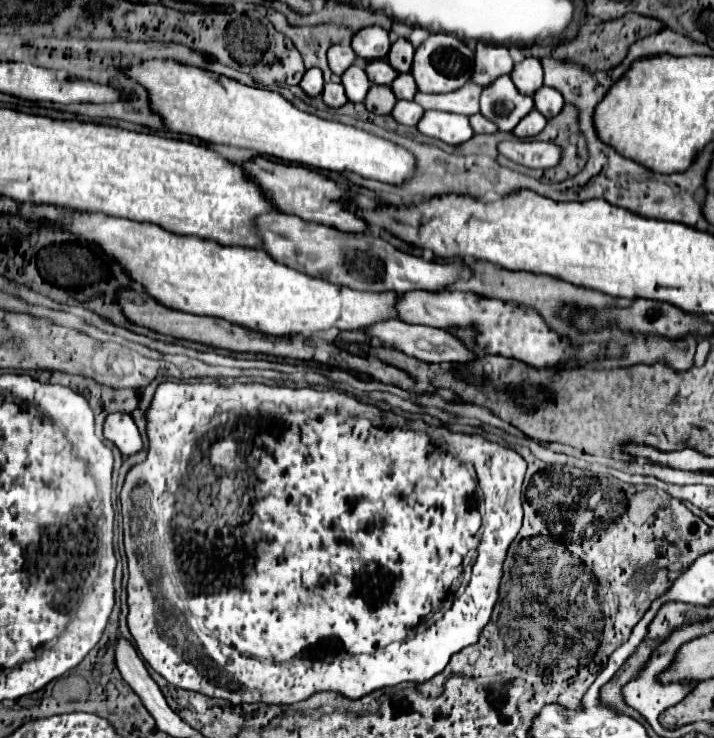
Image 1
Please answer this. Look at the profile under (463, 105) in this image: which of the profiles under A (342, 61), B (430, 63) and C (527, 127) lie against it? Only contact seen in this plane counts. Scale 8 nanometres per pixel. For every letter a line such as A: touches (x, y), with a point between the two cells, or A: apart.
A: apart
B: touches (445, 92)
C: apart

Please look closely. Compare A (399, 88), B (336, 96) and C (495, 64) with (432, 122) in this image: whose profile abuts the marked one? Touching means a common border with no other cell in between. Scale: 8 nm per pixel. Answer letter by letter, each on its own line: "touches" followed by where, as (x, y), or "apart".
A: apart
B: apart
C: apart

